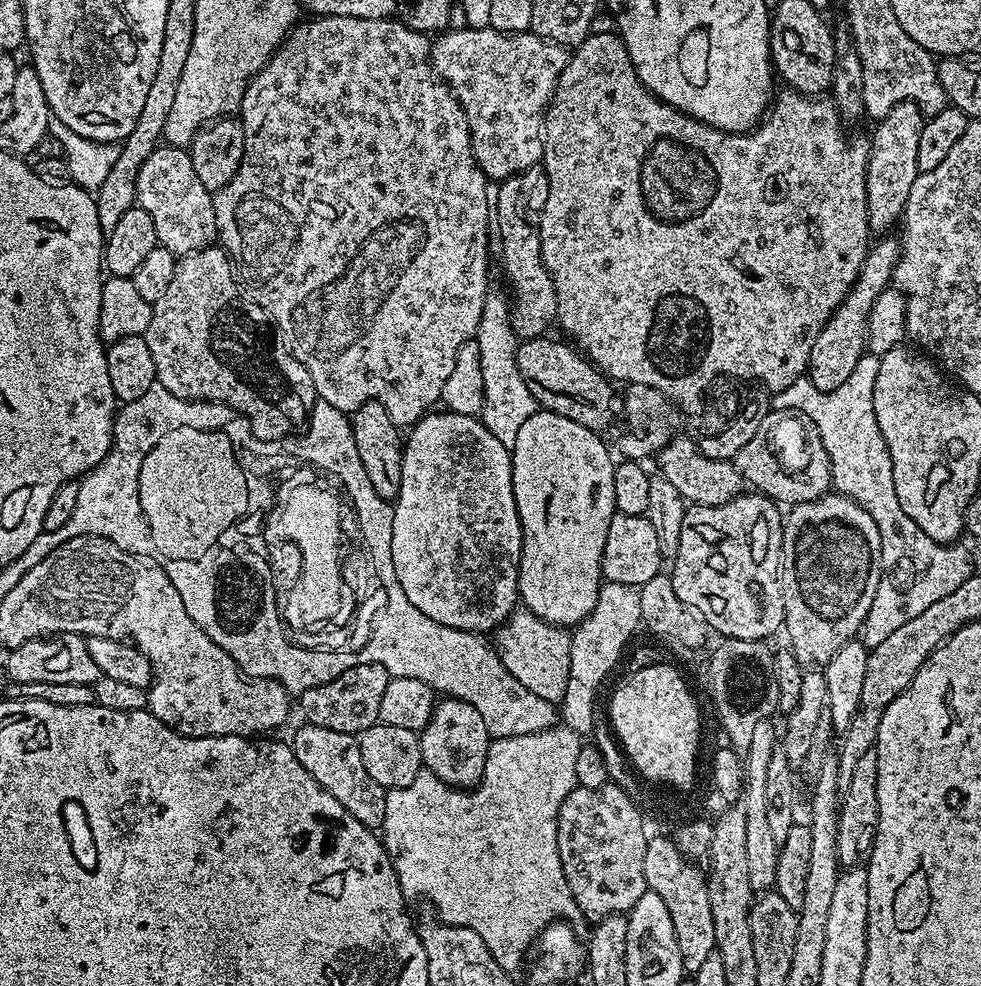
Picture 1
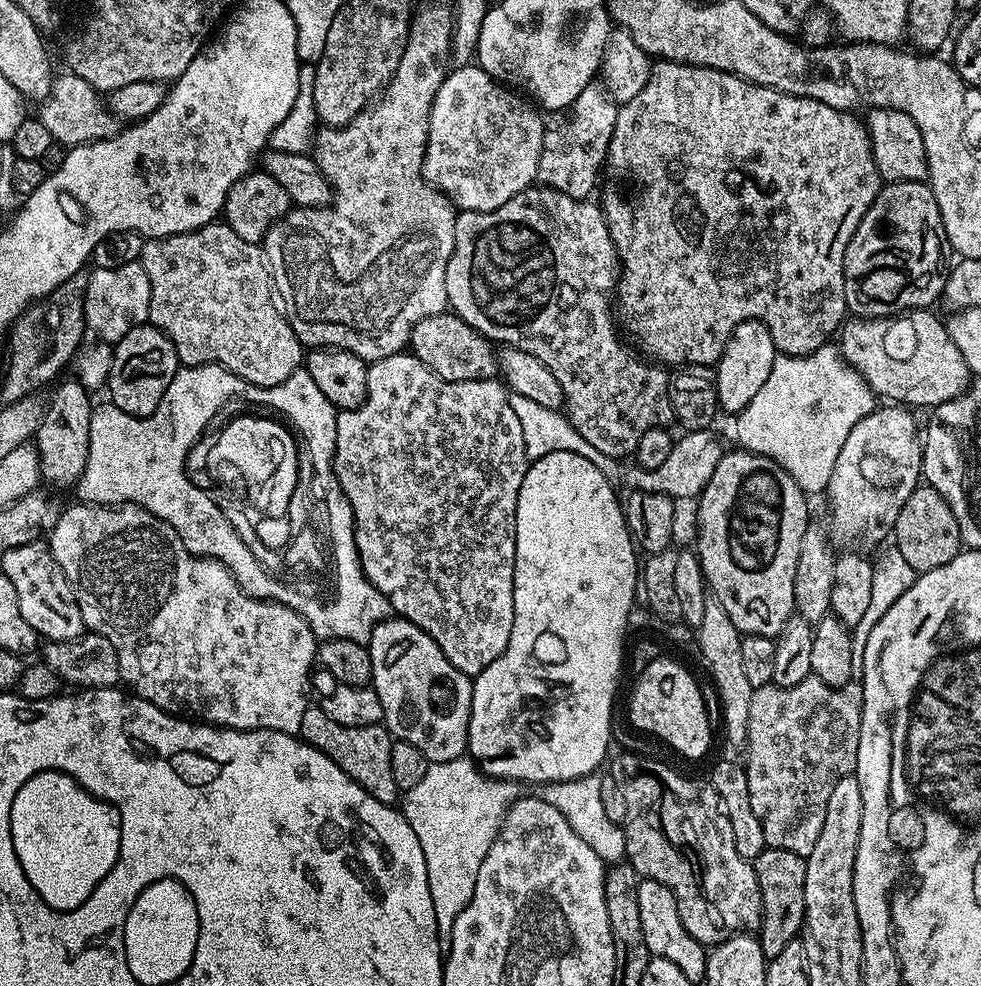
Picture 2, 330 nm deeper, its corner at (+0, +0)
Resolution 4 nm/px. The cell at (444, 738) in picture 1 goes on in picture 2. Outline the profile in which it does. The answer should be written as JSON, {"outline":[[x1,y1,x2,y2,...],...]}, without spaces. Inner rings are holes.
{"outline":[[403,618,381,620,378,626,374,626,372,637,368,640,366,647,372,663,372,683,370,687,378,694,378,702,382,702,382,710,384,711,382,723,392,733,393,737,396,740,410,742,410,746,418,746,418,750,422,750,422,754,433,764,450,762,454,758,465,755,468,751,468,723,470,722,470,702,472,701,472,680,470,677,448,661,446,654,442,654,442,650,436,645,434,638,430,638,430,634,426,634,417,624,412,624,409,620]]}

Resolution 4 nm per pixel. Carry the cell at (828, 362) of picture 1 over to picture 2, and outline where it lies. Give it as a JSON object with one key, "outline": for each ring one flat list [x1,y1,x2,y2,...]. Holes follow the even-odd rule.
{"outline":[[893,180,885,183,874,202,866,210,862,222,858,222,858,230,850,238,844,255,844,289,846,290,846,302,848,312,853,317,863,319,878,319,880,317,895,317,897,314,906,313,913,309,931,309,932,303,937,303,944,292,945,269,940,269,940,248,936,243,944,240,944,227,942,226,942,214,938,210,938,202,934,198,931,187,923,180]]}

